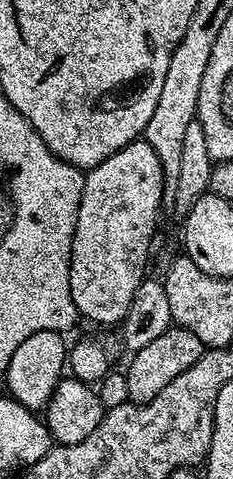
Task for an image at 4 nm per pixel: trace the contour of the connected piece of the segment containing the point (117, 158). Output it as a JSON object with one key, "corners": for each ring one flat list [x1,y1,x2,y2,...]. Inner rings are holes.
{"corners":[[144,138,134,140,129,146,117,150,105,162,86,173,83,193,77,210,77,226,71,243,69,290,80,317,95,324,118,325,126,318,137,288,145,279,147,255,151,252,151,239,159,224,159,211,164,210,161,162,153,146]]}

